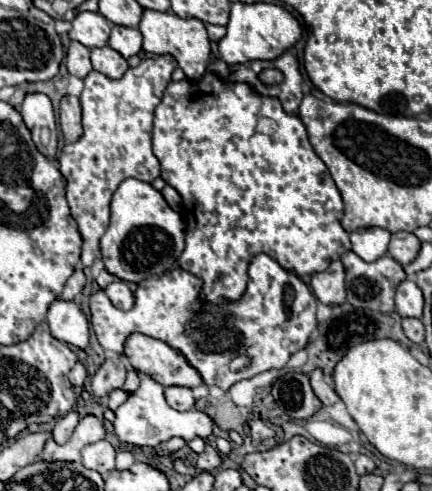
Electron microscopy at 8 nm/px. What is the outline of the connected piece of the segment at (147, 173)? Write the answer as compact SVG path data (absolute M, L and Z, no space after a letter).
M154 56L146 58L140 62L138 68L128 68L126 74L120 80L110 80L104 74L92 70L84 78L84 90L80 94L82 102L82 126L84 134L78 142L66 144L60 158L58 166L62 176L66 178L66 198L68 206L72 210L72 218L78 224L78 230L82 234L82 264L90 266L96 258L100 238L104 230L108 228L108 218L110 218L110 198L118 184L124 178L136 178L144 182L152 182L154 178L160 176L160 162L152 154L152 118L154 118L154 108L160 104L162 94L166 86L172 80L172 72L176 68L176 60L172 56Z

